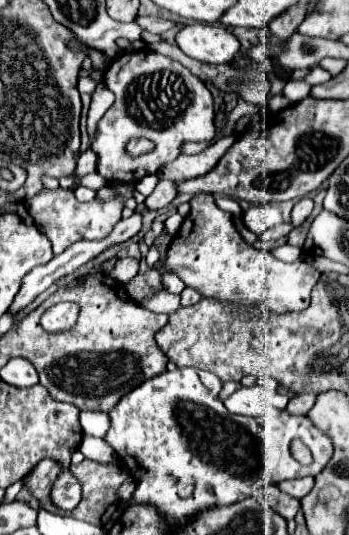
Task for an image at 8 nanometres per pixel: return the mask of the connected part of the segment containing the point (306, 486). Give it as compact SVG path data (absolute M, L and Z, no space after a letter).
M300 477L300 479L288 479L288 481L282 481L280 483L280 489L284 491L284 493L288 493L288 495L292 495L292 497L296 497L296 499L302 499L304 495L308 495L310 491L312 491L312 487L314 487L314 477Z

